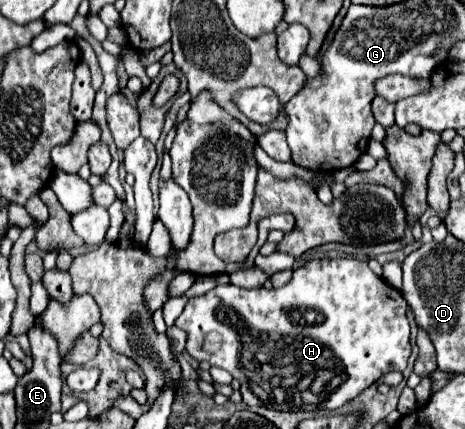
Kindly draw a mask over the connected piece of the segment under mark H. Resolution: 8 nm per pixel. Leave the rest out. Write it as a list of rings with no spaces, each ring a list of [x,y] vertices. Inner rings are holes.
[[[314,258],[308,264],[304,264],[302,268],[294,270],[290,282],[282,288],[238,288],[238,286],[216,286],[210,292],[202,294],[202,296],[194,296],[188,300],[184,312],[180,314],[180,318],[176,320],[176,326],[182,328],[186,332],[186,352],[198,360],[198,362],[210,362],[212,366],[224,368],[228,370],[236,380],[240,380],[242,388],[242,400],[248,406],[266,406],[272,410],[284,410],[284,412],[314,412],[314,410],[338,410],[342,404],[346,404],[348,400],[352,400],[354,396],[358,396],[364,388],[368,388],[374,380],[378,380],[382,374],[386,372],[404,372],[412,346],[410,346],[410,322],[406,316],[408,304],[402,298],[400,290],[390,288],[380,276],[376,276],[366,262],[356,260],[356,258]]]

